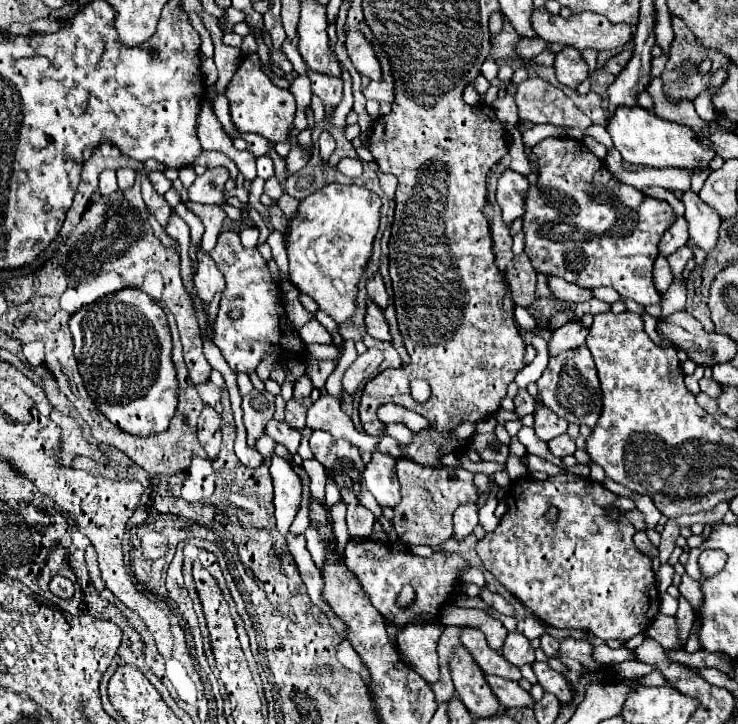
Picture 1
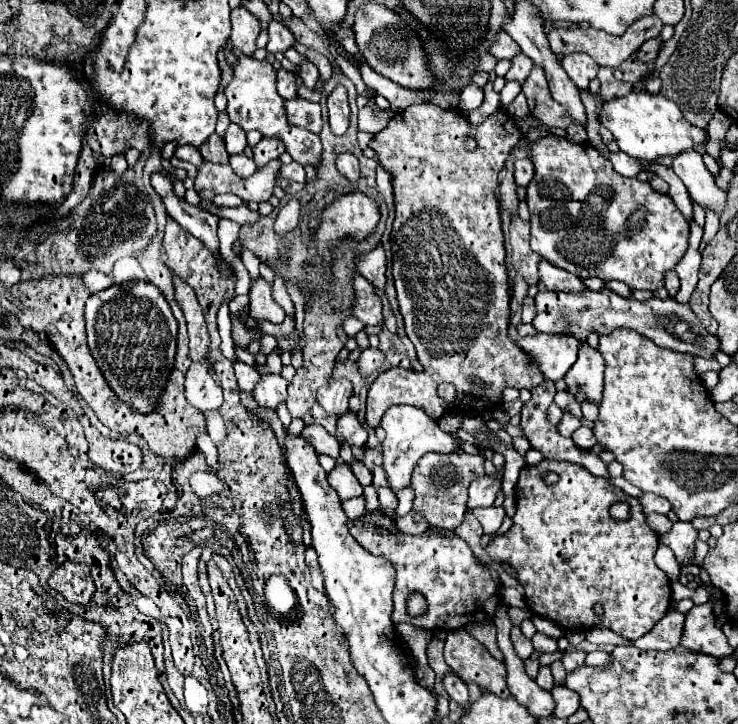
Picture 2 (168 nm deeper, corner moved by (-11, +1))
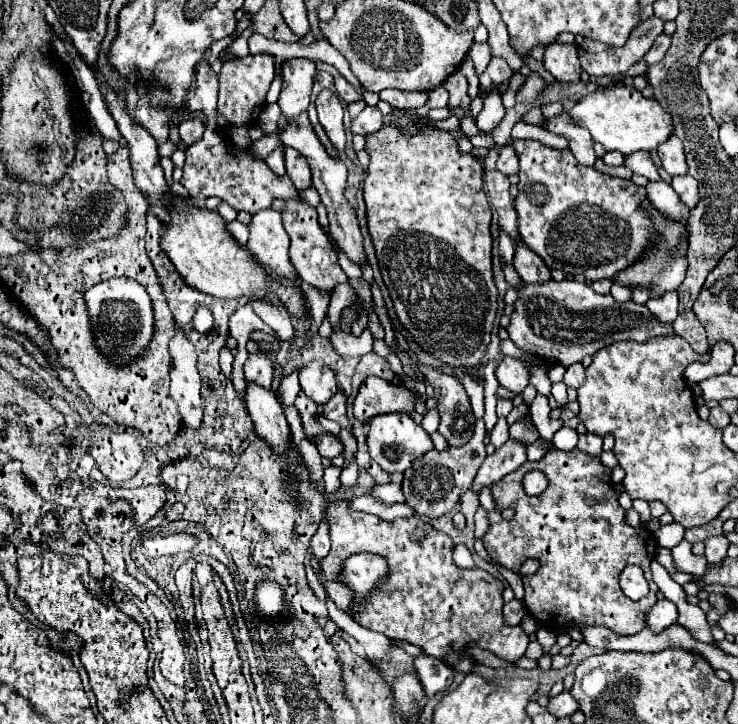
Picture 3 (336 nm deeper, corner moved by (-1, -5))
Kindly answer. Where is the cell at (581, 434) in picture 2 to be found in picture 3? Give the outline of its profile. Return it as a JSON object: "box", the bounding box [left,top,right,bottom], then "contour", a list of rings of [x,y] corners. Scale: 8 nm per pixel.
{"box":[577,433,603,455],"contour":[[[593,433],[579,435],[577,449],[585,451],[585,453],[589,453],[589,455],[601,455],[601,451],[603,451],[603,437],[593,435]]]}

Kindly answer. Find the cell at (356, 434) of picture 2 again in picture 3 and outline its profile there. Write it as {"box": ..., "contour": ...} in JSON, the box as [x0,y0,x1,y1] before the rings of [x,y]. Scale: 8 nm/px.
{"box":[323,389,351,427],"contour":[[[337,389],[337,395],[333,395],[325,407],[323,407],[323,417],[331,419],[331,421],[337,421],[341,427],[351,427],[349,419],[347,419],[347,405],[345,405],[345,395],[341,389]]]}

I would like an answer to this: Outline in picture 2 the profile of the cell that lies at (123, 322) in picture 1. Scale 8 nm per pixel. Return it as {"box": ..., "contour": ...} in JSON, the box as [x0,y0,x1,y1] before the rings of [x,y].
{"box":[85,283,177,413],"contour":[[[121,283],[91,295],[85,303],[87,341],[113,393],[137,413],[153,413],[175,365],[177,319],[153,283]]]}

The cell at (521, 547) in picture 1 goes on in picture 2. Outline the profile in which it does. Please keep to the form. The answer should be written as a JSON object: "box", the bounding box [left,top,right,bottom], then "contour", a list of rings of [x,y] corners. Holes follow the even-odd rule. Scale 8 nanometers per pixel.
{"box":[485,459,671,641],"contour":[[[547,459],[535,467],[525,465],[521,469],[515,487],[515,499],[517,499],[517,511],[513,515],[513,527],[503,535],[493,537],[485,547],[485,553],[493,561],[509,563],[515,569],[517,581],[525,589],[525,601],[529,611],[541,617],[555,619],[555,623],[561,629],[579,631],[597,625],[597,617],[593,615],[593,605],[601,603],[605,611],[601,617],[601,625],[609,627],[617,635],[623,635],[631,641],[649,633],[653,625],[667,615],[671,607],[671,581],[665,575],[665,571],[661,571],[653,561],[659,537],[645,523],[639,499],[625,495],[603,477],[595,477],[579,465],[567,465],[563,461],[555,463]],[[551,471],[559,475],[559,481],[553,485],[545,481],[545,475]],[[625,499],[631,505],[631,519],[613,521],[609,515],[611,503]]]}

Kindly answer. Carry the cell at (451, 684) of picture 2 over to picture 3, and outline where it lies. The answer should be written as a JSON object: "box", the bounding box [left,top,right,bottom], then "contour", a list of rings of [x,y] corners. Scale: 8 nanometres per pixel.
{"box":[415,653,453,697],"contour":[[[425,653],[415,657],[415,671],[427,697],[433,697],[437,691],[447,689],[453,683],[453,669],[443,659],[433,659]]]}

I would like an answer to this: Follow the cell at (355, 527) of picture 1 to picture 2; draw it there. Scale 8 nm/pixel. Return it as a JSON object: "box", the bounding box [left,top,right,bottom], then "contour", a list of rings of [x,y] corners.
{"box":[351,461,373,487],"contour":[[[351,461],[351,467],[353,467],[353,473],[355,473],[355,477],[359,479],[359,483],[361,483],[363,487],[371,485],[371,479],[373,479],[373,475],[371,475],[371,471],[369,471],[369,469],[367,469],[363,463]]]}

